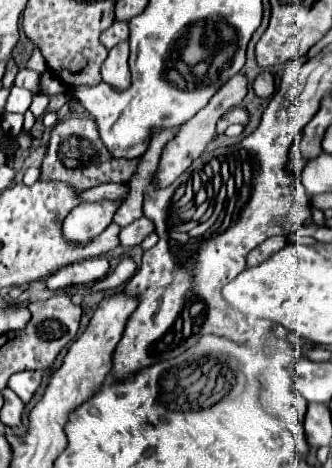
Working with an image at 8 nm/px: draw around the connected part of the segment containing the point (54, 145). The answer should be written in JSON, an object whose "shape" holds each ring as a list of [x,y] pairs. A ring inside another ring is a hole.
{"shape":[[[70,118],[52,128],[52,138],[42,162],[40,180],[64,180],[64,184],[72,184],[72,188],[76,188],[78,192],[104,182],[128,184],[136,174],[140,162],[142,158],[116,160],[114,156],[108,156],[108,150],[104,148],[96,132],[96,122],[92,118]]]}

